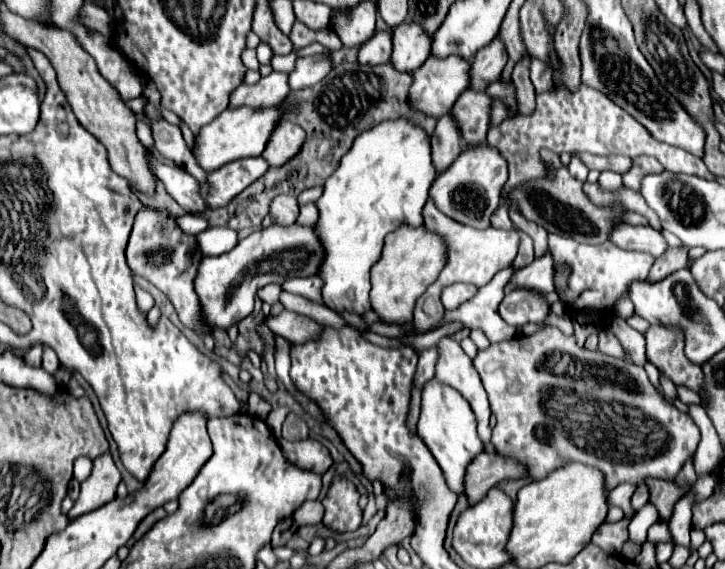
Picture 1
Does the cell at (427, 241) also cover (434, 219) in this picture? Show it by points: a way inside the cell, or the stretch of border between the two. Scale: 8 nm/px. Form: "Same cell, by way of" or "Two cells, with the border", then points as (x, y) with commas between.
Two cells, with the border (423, 225), (427, 229), (441, 234), (448, 247), (446, 265), (438, 274), (436, 281), (431, 285), (429, 292)

